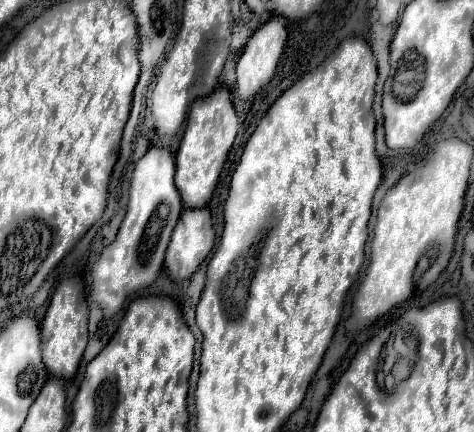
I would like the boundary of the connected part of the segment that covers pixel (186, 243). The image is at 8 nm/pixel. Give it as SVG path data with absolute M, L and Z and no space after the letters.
M186 208L170 238L164 266L172 280L188 280L214 248L214 228L206 208Z

